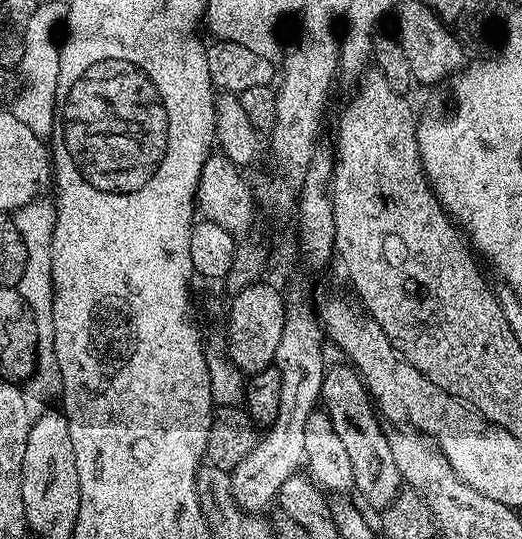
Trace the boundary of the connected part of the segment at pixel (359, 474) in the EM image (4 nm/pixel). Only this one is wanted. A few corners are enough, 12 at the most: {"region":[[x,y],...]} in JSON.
{"region":[[329,365],[320,402],[355,493],[376,512],[402,488],[364,379]]}

